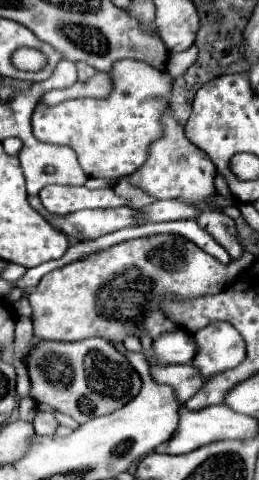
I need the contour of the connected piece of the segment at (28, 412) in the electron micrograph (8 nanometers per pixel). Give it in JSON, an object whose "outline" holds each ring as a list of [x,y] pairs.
{"outline":[[[22,397],[18,399],[18,409],[20,409],[20,419],[24,421],[32,421],[34,419],[34,413],[36,413],[36,403],[32,397]]]}

